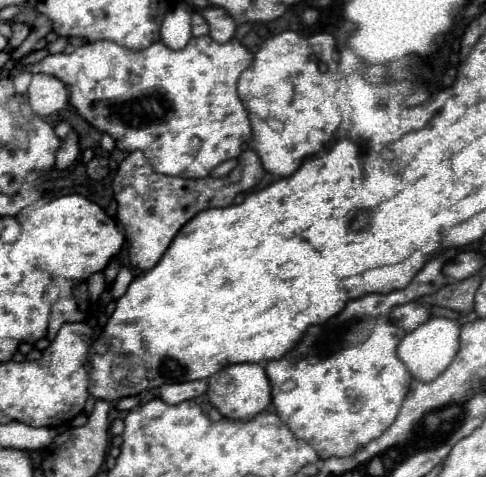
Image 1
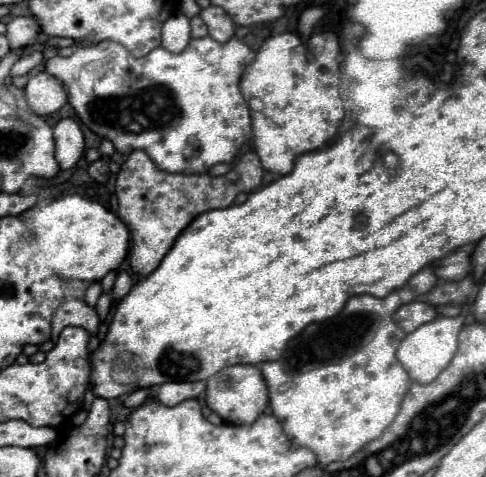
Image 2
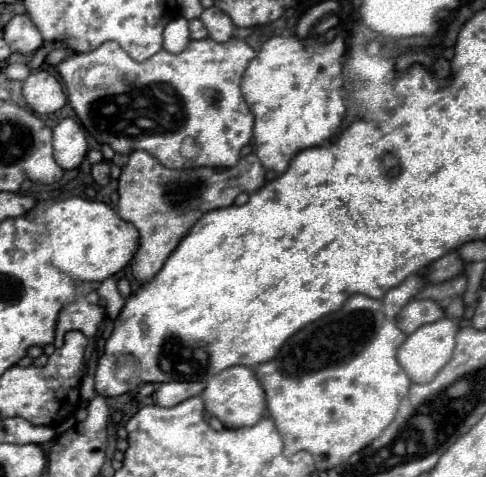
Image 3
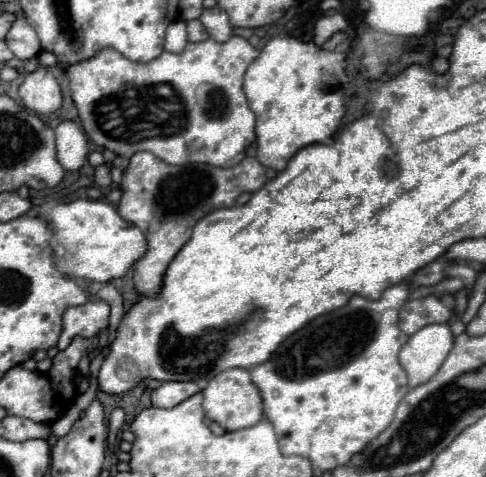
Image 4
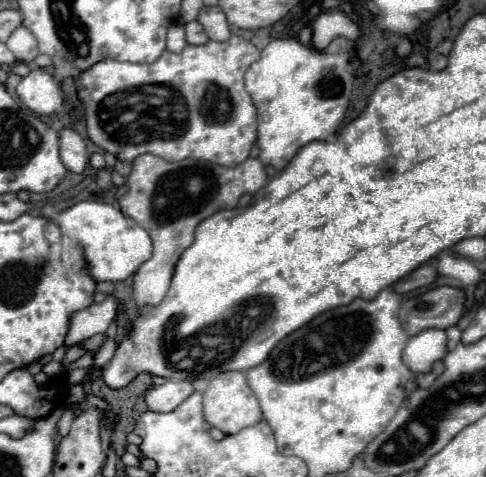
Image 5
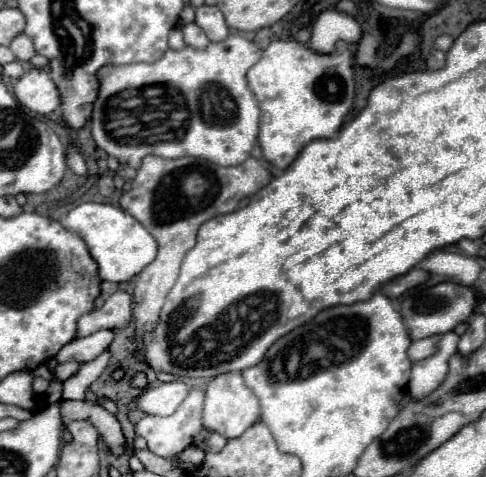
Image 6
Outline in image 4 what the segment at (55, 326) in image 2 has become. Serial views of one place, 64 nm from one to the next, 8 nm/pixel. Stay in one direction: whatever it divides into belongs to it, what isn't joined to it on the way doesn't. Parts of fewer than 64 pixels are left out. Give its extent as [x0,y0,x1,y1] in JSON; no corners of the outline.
[58,300,110,350]

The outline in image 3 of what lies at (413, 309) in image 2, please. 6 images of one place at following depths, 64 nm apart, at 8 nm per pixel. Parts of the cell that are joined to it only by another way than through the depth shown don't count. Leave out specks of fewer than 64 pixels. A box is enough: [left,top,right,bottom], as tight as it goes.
[396,300,444,334]

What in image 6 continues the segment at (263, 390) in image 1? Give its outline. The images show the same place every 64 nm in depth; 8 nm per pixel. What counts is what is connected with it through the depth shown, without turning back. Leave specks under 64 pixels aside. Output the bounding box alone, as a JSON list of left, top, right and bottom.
[204,372,260,438]

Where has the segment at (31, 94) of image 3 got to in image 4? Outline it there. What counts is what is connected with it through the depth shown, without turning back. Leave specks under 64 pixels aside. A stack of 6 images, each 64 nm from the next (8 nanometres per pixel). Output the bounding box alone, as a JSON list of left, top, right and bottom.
[18,68,62,114]

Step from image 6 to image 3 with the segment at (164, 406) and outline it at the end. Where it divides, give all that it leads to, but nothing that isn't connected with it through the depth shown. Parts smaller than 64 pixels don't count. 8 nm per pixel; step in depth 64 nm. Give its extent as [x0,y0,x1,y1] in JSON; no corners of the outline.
[154,382,204,406]

